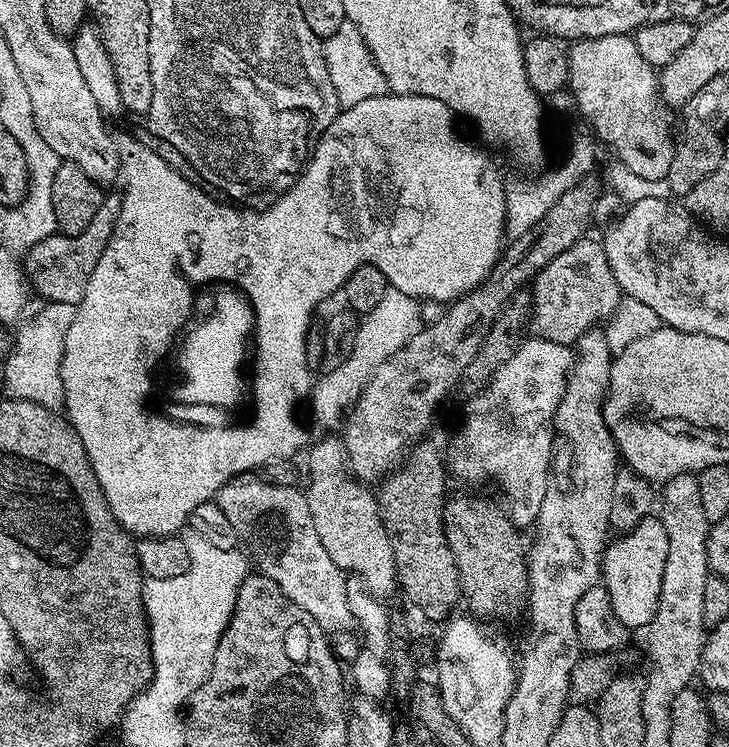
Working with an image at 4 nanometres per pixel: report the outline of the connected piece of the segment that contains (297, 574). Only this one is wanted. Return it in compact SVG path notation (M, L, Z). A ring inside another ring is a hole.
M245 474L221 486L214 501L230 518L241 541L256 540L263 532L276 528L280 541L273 552L261 558L259 571L270 578L270 582L278 582L282 594L286 594L294 606L302 606L302 610L318 622L324 633L335 637L353 631L356 619L346 603L348 580L345 573L334 566L330 554L326 554L326 546L322 546L318 530L314 530L314 514L310 514L307 495L299 487L274 486L259 475Z

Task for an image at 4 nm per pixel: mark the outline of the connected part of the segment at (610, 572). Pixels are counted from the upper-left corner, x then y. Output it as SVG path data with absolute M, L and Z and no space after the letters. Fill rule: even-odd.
M646 518L637 528L616 539L605 547L602 555L602 583L610 596L612 610L620 621L629 630L644 630L654 618L660 597L668 549L666 530L658 518Z

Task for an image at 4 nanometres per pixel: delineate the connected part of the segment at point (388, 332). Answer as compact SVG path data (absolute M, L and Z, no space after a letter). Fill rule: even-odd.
M389 286L386 294L382 294L378 306L374 306L374 310L363 313L362 319L356 325L354 346L347 349L345 356L348 357L325 380L320 380L317 384L315 381L311 389L312 420L324 431L321 433L335 433L332 431L336 427L337 431L345 423L350 406L360 397L366 382L370 382L374 370L378 370L378 366L382 366L382 362L386 362L390 354L402 350L402 346L406 346L406 342L410 342L410 338L414 338L414 334L418 334L418 330L424 327L426 317L420 313L420 308L422 308L421 301Z

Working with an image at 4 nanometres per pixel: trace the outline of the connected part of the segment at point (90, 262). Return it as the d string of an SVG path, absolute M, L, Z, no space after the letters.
M107 193L98 208L98 213L94 214L93 221L85 230L77 236L65 236L58 232L55 236L36 243L28 251L25 257L25 271L29 278L29 283L44 298L45 301L55 304L79 304L85 296L87 283L90 275L93 274L102 252L106 248L106 242L110 240L114 226L117 225L118 215L121 213L121 202L123 195Z

